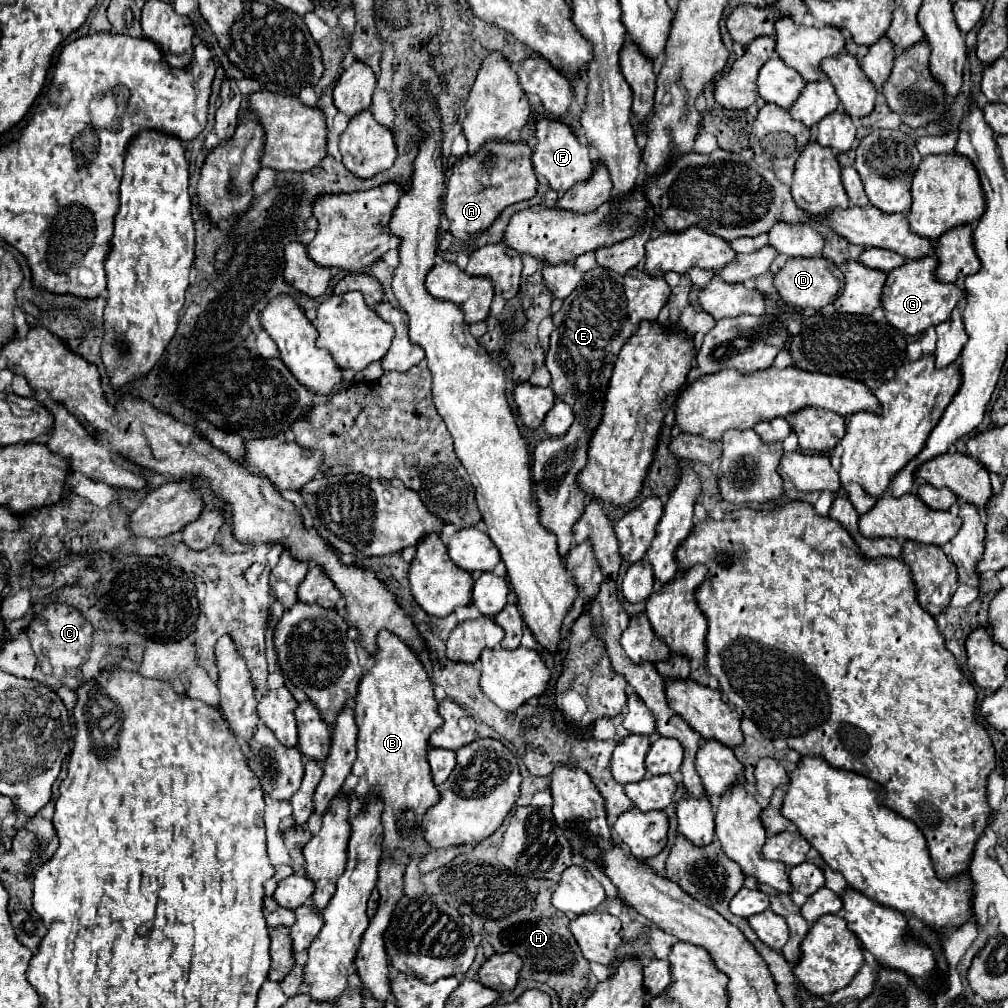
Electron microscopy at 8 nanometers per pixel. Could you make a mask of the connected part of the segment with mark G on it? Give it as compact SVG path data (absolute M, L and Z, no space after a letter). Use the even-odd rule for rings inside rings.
M924 256L920 260L906 260L904 266L888 272L888 280L882 292L882 308L886 310L888 322L892 322L892 326L898 326L898 330L906 330L908 334L916 336L930 326L938 326L946 322L956 304L966 298L966 290L962 290L958 284L936 280L936 266L936 258Z

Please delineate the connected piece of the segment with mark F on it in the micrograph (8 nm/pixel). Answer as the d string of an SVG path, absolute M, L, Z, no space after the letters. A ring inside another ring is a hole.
M538 118L536 120L536 138L538 138L538 144L532 154L532 164L534 164L536 174L544 176L550 182L552 190L556 190L558 194L564 194L570 188L574 188L576 184L586 182L592 176L594 164L590 158L590 148L582 146L566 124L558 122L558 120Z

